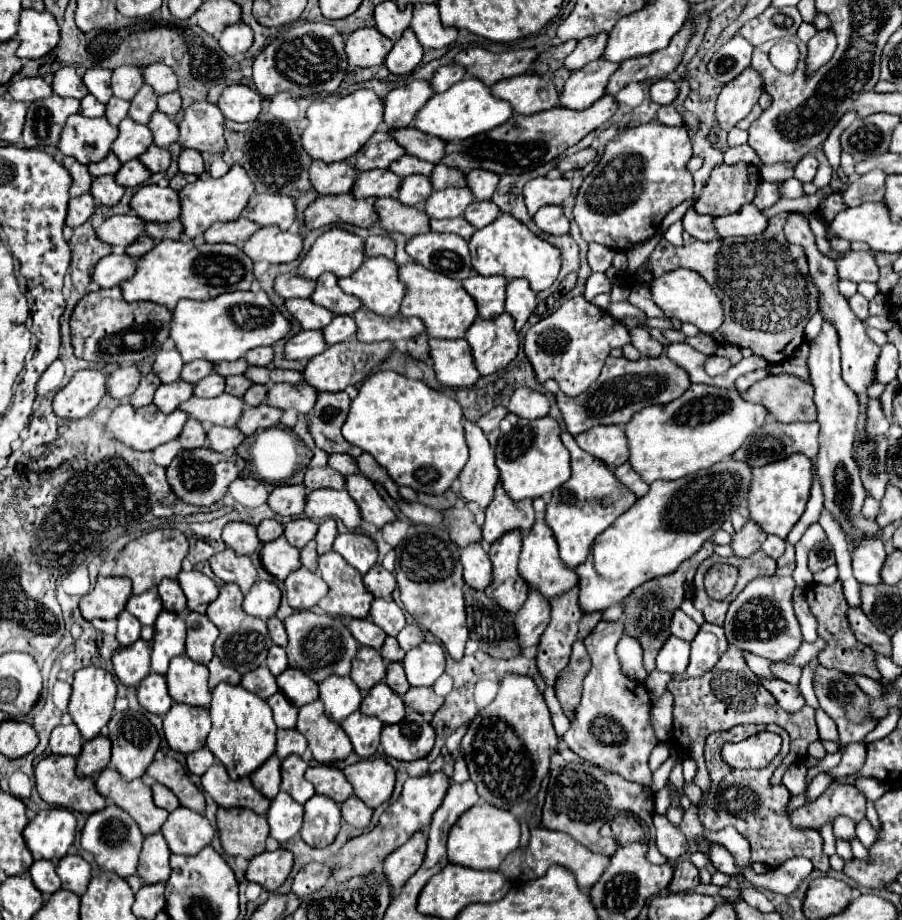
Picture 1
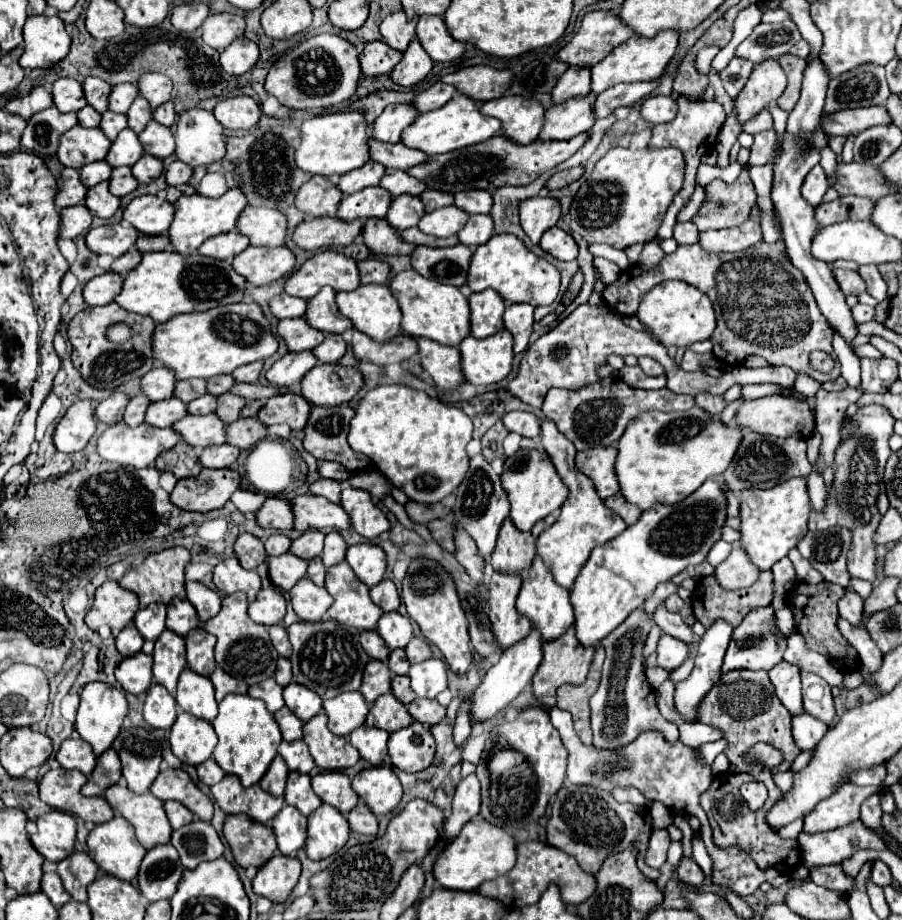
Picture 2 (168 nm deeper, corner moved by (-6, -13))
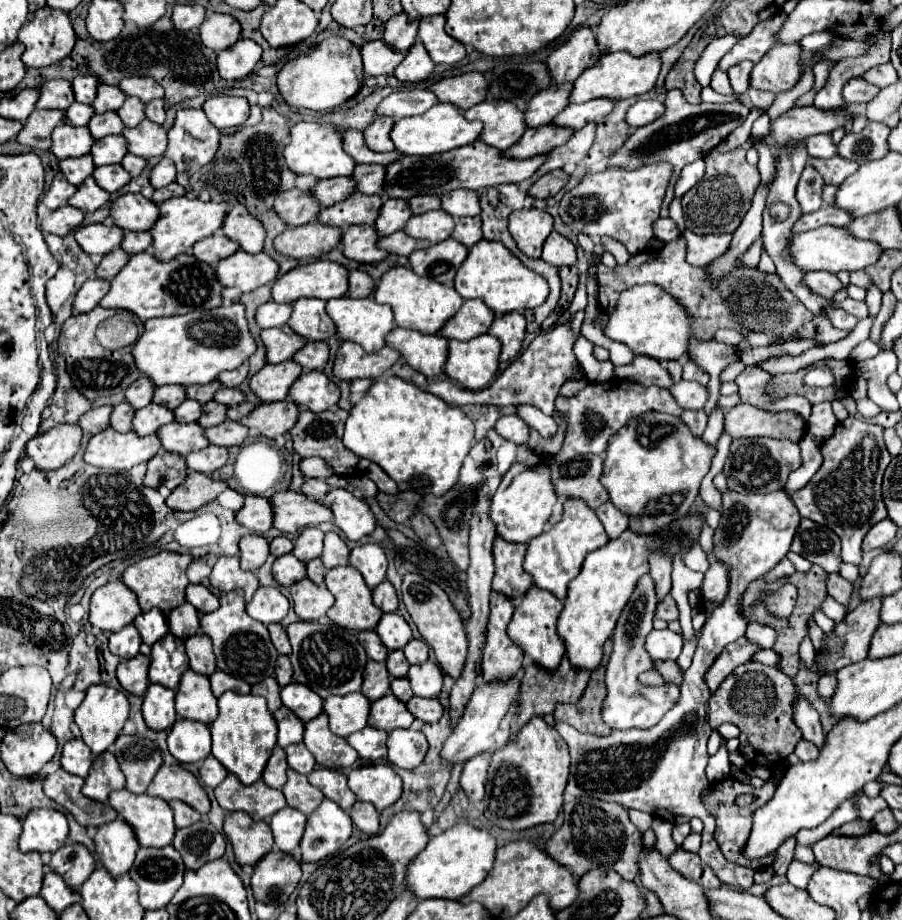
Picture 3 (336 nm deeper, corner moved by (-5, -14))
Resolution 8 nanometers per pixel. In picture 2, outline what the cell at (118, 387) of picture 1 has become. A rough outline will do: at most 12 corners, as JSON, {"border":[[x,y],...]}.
{"border":[[114,391],[98,403],[96,417],[108,425],[122,421],[130,397]]}

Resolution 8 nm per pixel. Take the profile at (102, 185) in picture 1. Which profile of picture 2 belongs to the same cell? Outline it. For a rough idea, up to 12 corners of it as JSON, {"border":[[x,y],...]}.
{"border":[[108,183],[88,189],[86,207],[110,219],[120,199],[110,195]]}

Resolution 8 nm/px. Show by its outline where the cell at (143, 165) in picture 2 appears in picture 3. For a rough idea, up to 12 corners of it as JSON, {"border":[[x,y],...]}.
{"border":[[125,154],[121,166],[131,174],[139,176],[145,168],[145,158]]}

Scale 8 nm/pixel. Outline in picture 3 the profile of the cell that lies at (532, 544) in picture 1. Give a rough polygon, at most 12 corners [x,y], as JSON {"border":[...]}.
{"border":[[531,586],[507,634],[539,668],[555,672],[565,646],[563,604]]}

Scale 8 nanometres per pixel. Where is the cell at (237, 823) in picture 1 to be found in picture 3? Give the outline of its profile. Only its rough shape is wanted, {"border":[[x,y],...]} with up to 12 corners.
{"border":[[247,812],[227,814],[223,826],[235,860],[255,866],[273,850],[267,822]]}

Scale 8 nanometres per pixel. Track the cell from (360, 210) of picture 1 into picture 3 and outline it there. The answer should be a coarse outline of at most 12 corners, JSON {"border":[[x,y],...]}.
{"border":[[311,222],[273,240],[279,254],[307,260],[341,242],[339,228]]}

